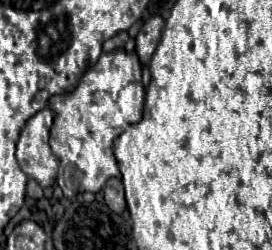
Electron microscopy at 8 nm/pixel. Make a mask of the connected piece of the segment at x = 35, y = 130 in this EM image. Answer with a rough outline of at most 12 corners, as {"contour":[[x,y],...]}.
{"contour":[[56,113],[28,119],[16,143],[20,169],[42,187],[58,173],[48,145]]}

